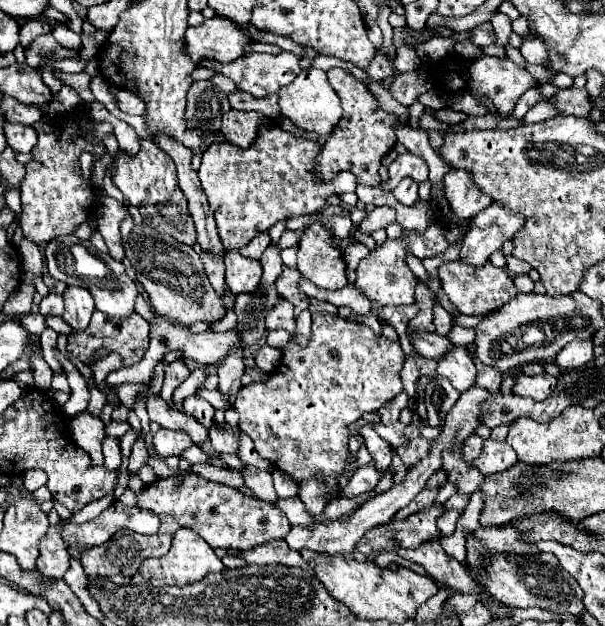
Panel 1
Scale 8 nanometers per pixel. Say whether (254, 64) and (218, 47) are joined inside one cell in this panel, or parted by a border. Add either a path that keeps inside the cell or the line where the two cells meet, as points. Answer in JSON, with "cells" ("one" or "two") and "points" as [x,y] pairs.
{"cells":"two","points":[[203,66],[203,62],[205,61],[231,63],[245,55]]}

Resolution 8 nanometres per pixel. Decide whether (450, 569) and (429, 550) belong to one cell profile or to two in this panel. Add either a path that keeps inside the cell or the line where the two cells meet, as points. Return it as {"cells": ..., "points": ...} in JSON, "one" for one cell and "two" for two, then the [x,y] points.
{"cells":"one","points":[[437,562]]}

